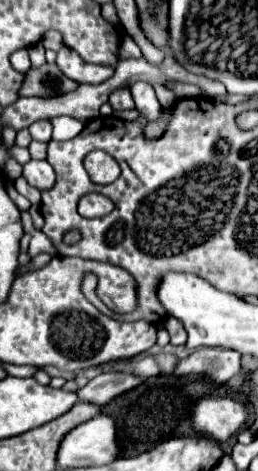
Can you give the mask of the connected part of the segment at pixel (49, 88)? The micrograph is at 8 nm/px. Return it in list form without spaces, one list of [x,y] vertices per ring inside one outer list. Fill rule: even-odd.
[[[44,64],[40,68],[30,68],[22,84],[20,96],[58,96],[70,92],[78,84],[66,78],[56,64]]]

